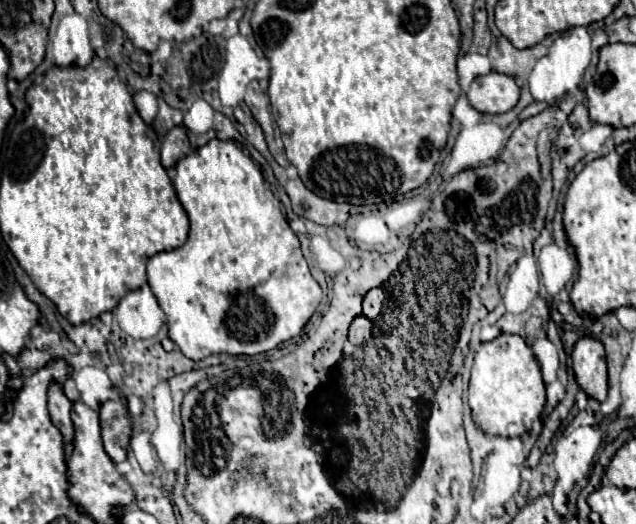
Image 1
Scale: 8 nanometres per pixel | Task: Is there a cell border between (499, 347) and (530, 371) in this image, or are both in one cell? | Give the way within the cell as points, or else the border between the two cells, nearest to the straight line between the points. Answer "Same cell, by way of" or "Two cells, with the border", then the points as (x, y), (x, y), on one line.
Same cell, by way of (512, 363)

